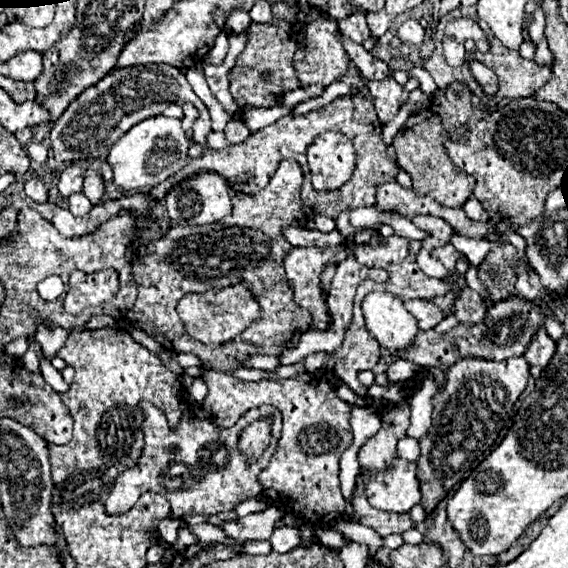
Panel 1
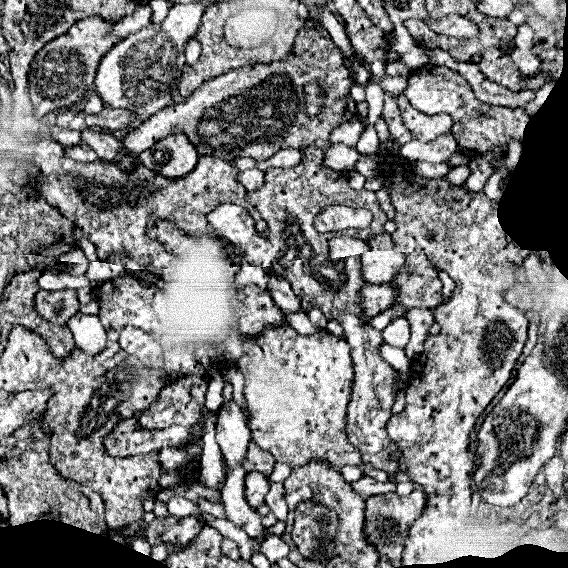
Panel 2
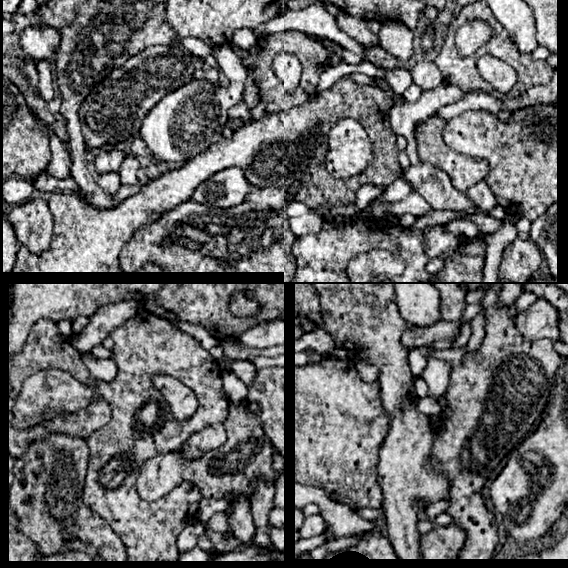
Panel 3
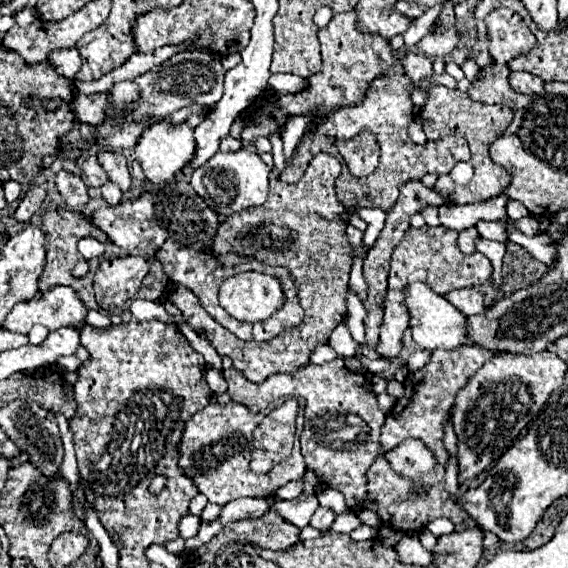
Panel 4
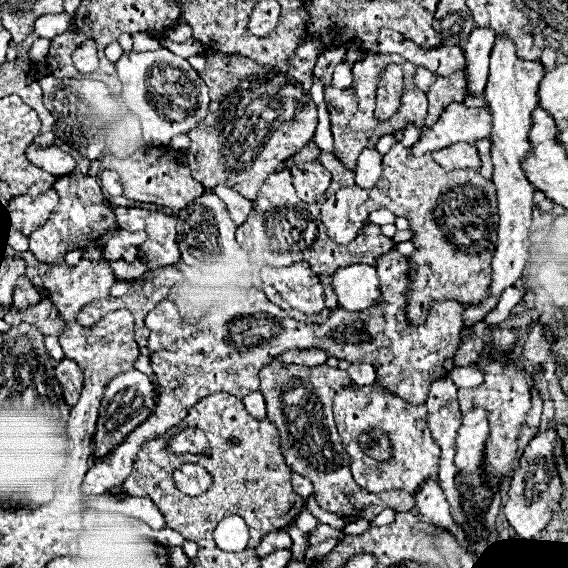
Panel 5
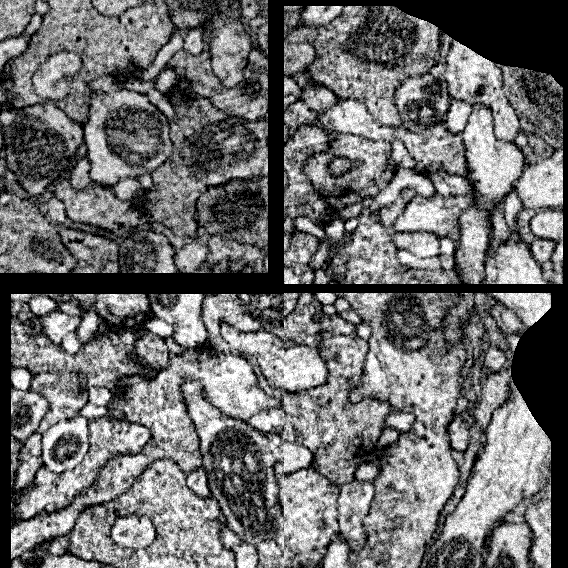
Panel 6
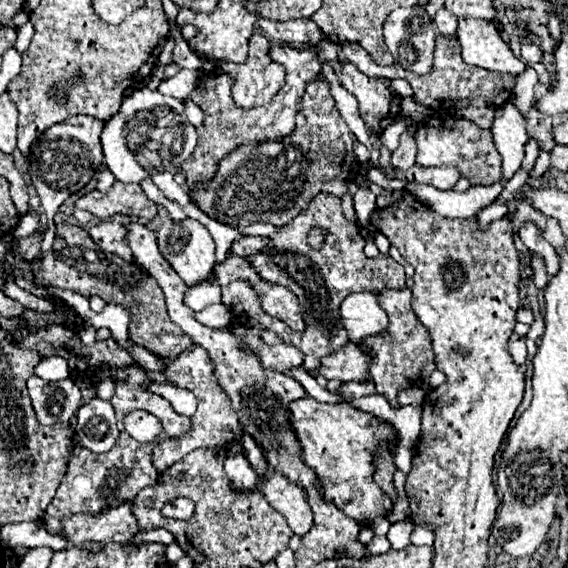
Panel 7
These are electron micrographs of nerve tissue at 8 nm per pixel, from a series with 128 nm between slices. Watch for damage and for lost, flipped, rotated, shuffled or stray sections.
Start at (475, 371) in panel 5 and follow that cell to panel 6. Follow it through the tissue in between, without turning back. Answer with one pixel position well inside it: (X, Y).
(367, 470)

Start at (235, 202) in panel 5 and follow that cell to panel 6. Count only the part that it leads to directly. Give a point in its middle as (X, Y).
(190, 259)

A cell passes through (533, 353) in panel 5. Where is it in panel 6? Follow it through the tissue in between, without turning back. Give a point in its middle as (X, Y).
(459, 432)

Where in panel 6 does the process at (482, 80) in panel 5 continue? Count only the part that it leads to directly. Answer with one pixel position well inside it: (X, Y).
(458, 115)

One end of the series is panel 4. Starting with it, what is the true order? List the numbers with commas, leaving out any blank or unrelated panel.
4, 1, 3, 2, 7, 6, 5

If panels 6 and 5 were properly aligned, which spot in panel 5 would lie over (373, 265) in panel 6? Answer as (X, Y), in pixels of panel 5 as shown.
(420, 182)

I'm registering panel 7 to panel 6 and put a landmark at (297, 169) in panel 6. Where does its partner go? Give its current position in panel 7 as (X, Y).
(300, 123)

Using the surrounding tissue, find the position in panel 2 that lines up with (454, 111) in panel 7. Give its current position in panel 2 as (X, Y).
(443, 62)

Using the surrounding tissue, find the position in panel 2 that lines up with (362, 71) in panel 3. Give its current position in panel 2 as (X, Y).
(334, 24)

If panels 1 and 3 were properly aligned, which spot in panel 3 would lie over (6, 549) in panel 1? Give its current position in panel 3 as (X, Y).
(43, 531)

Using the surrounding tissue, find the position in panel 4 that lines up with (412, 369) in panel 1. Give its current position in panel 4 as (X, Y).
(440, 361)

